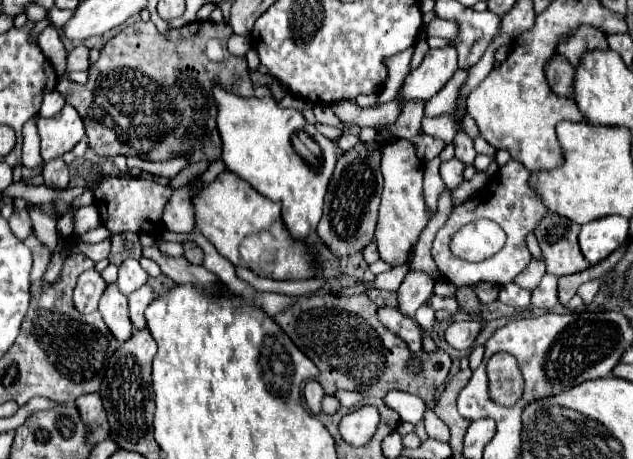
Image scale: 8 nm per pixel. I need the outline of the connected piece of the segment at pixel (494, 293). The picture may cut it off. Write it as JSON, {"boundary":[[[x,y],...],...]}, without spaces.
{"boundary":[[[479,283],[479,285],[473,285],[473,291],[475,295],[479,297],[481,303],[493,303],[499,299],[499,289],[497,285],[491,285],[491,283]]]}

